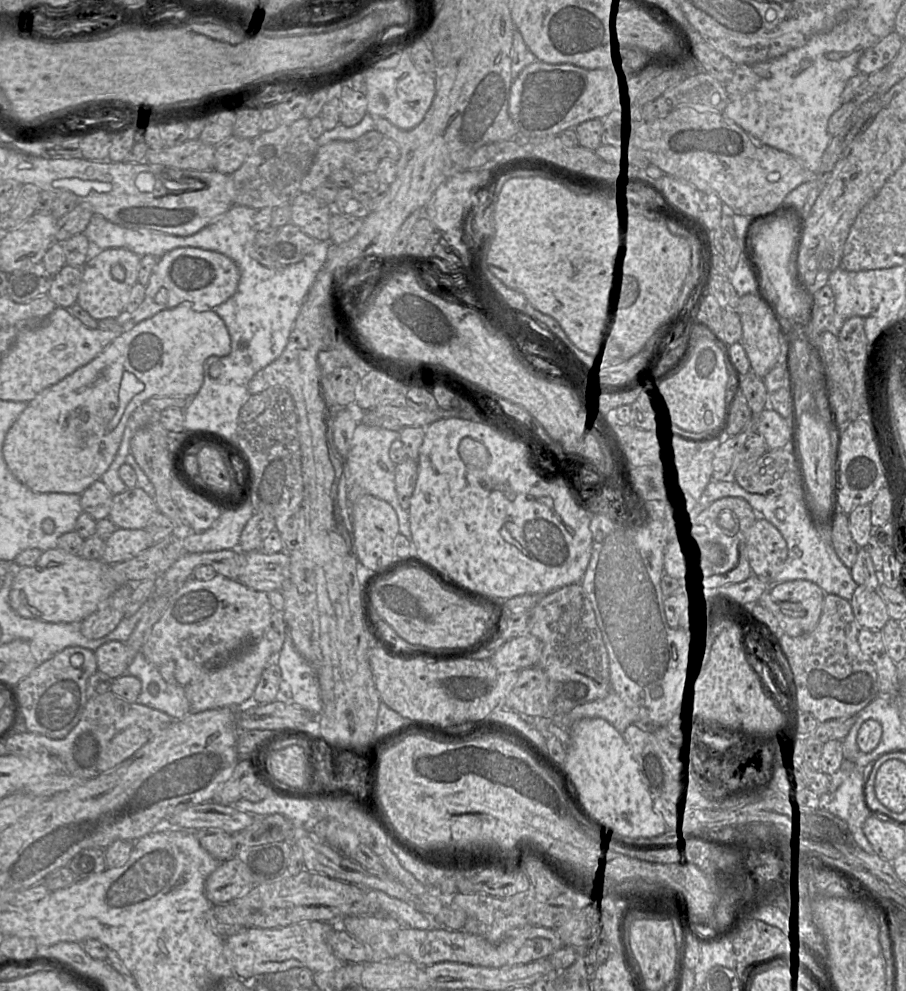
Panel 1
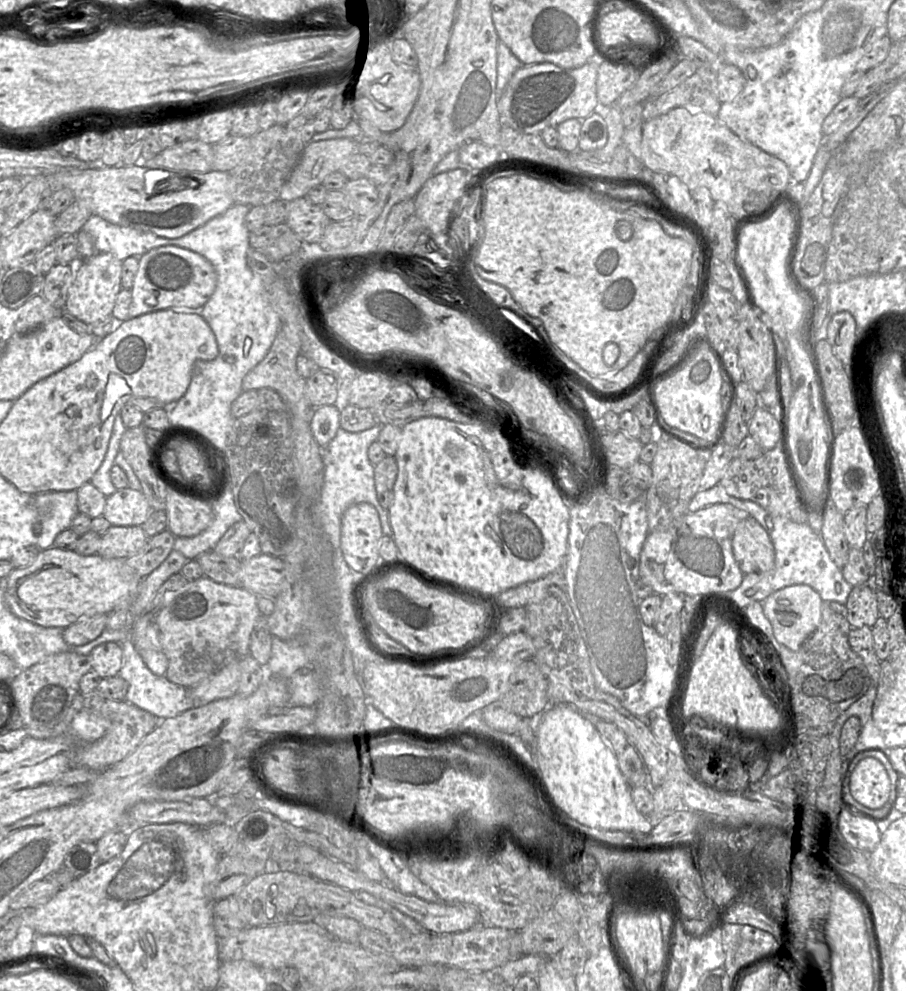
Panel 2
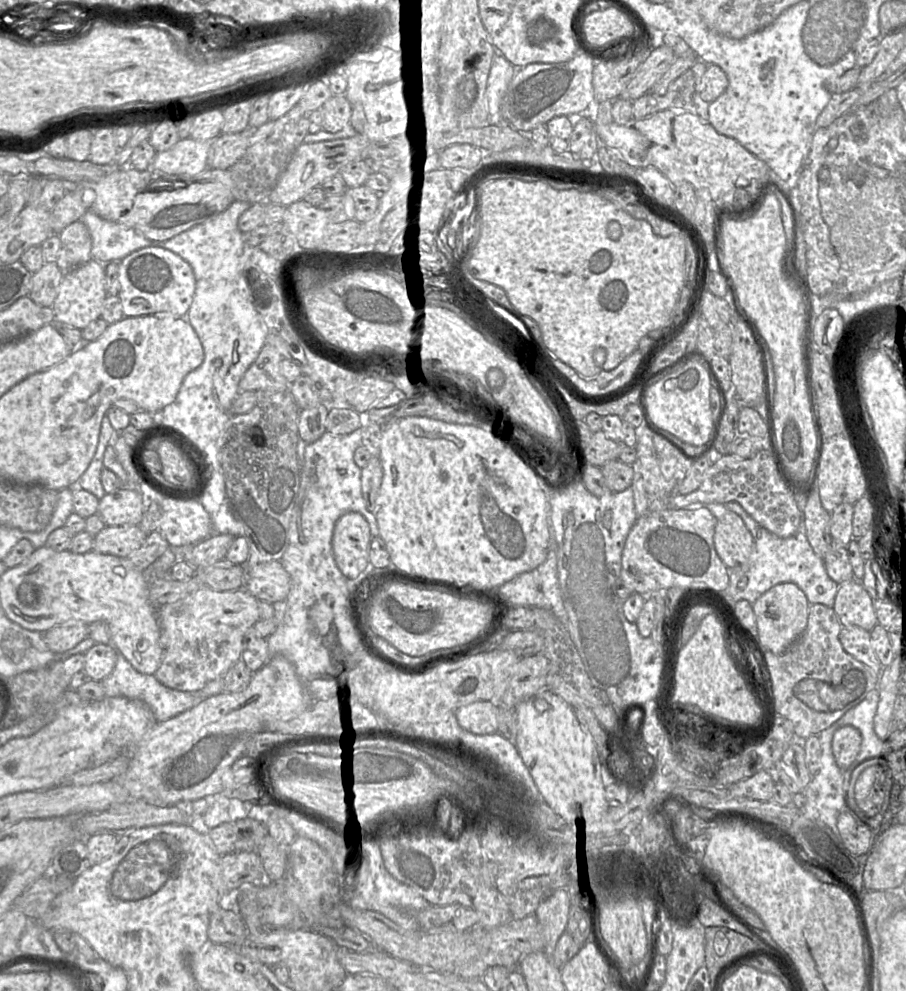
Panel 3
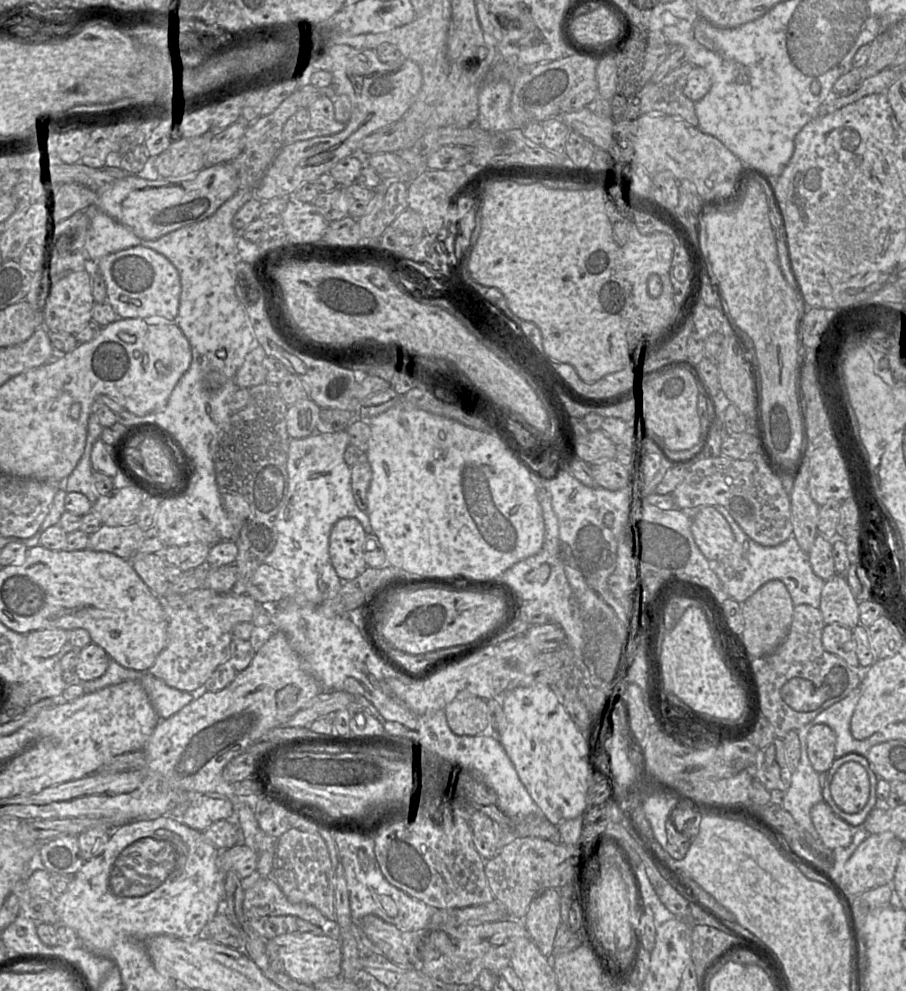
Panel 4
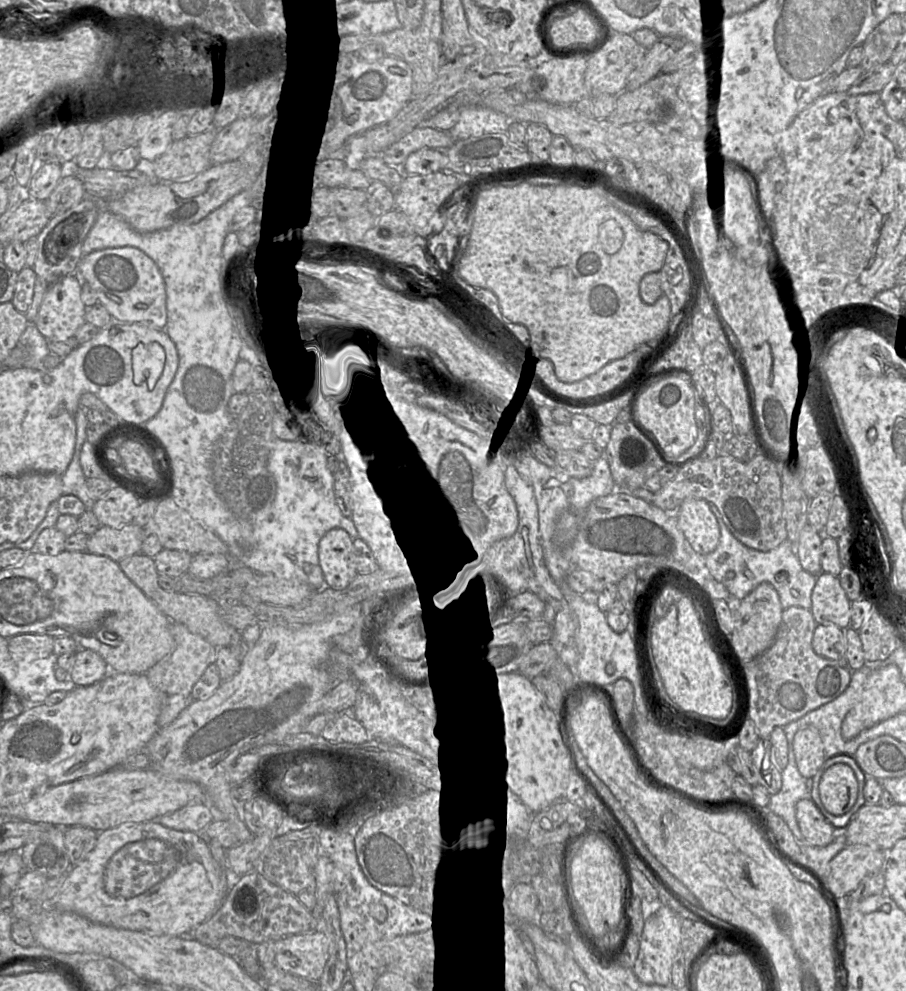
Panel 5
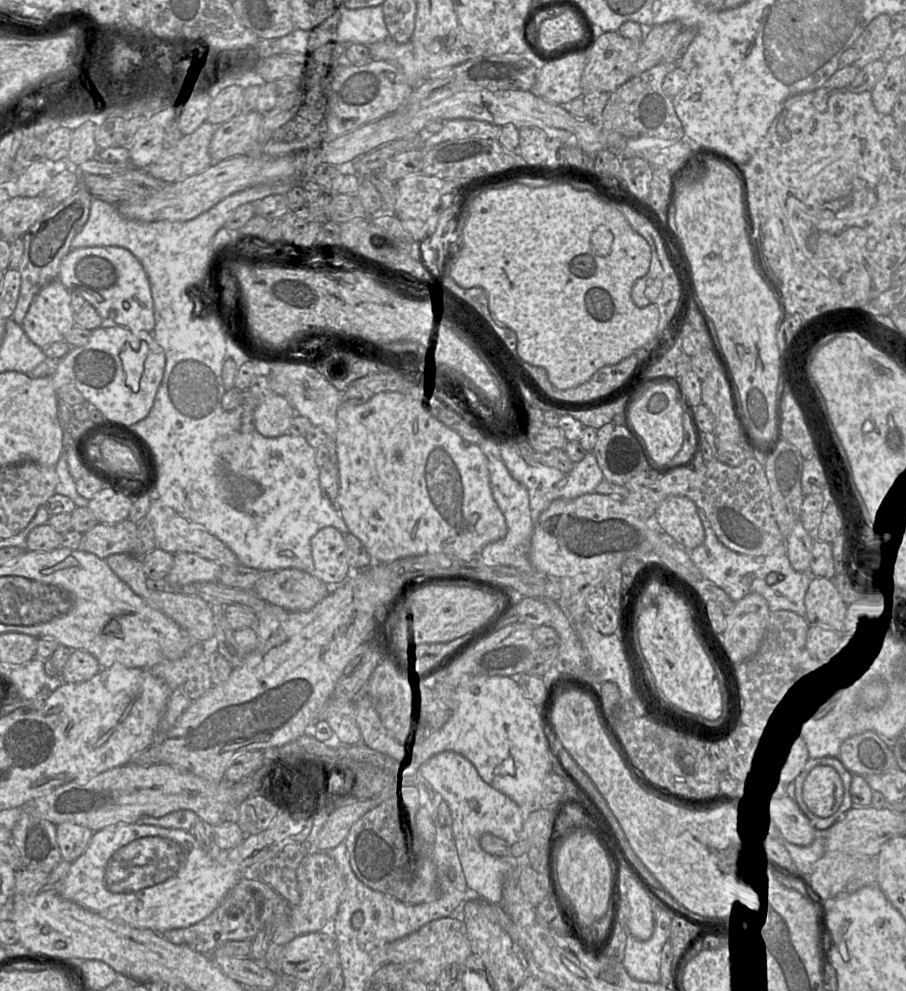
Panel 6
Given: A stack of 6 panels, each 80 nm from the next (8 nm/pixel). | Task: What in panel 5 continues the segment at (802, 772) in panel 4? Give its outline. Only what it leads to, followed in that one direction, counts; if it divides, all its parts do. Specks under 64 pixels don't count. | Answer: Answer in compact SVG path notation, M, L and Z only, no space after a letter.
M789 746L789 757L787 766L781 771L781 789L770 796L767 809L781 817L797 841L802 841L795 809L798 801L810 799L810 779L804 778L798 771L791 746Z

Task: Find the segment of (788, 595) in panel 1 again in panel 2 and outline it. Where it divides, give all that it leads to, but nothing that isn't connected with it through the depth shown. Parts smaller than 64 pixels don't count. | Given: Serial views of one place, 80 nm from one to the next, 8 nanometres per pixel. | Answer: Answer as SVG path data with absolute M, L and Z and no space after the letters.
M793 584L774 591L761 604L776 641L797 651L820 624L822 602L818 592L810 586Z

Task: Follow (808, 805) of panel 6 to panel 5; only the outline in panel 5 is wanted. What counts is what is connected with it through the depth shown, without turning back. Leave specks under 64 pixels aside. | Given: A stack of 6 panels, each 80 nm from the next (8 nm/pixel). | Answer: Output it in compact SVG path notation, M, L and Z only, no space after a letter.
M836 755L826 759L817 773L810 778L810 799L838 831L844 831L856 812L865 804L865 779L866 776L854 757L848 755Z

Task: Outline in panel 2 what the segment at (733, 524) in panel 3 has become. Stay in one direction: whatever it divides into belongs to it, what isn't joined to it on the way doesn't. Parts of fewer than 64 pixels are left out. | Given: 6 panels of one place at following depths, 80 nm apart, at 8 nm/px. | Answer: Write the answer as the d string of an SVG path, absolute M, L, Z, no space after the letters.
M752 517L740 522L732 551L743 574L764 573L774 567L775 552L767 531Z

